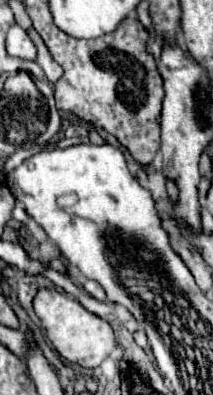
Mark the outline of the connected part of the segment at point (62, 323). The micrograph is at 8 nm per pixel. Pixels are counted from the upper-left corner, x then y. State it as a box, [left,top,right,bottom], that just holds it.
[33,289,117,369]

